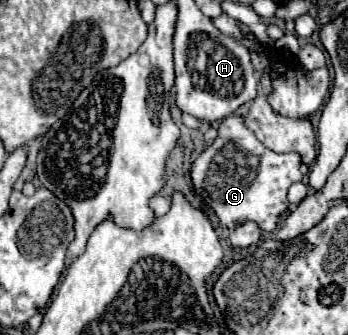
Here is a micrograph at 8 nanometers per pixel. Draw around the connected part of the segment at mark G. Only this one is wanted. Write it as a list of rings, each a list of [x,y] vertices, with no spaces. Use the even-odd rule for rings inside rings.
[[[227,116],[219,124],[219,136],[207,146],[191,166],[191,184],[203,196],[203,202],[213,208],[221,224],[229,230],[253,220],[261,230],[275,230],[279,216],[289,208],[287,190],[293,182],[303,180],[299,170],[301,156],[277,154],[265,148],[255,134],[243,124],[241,116]]]

